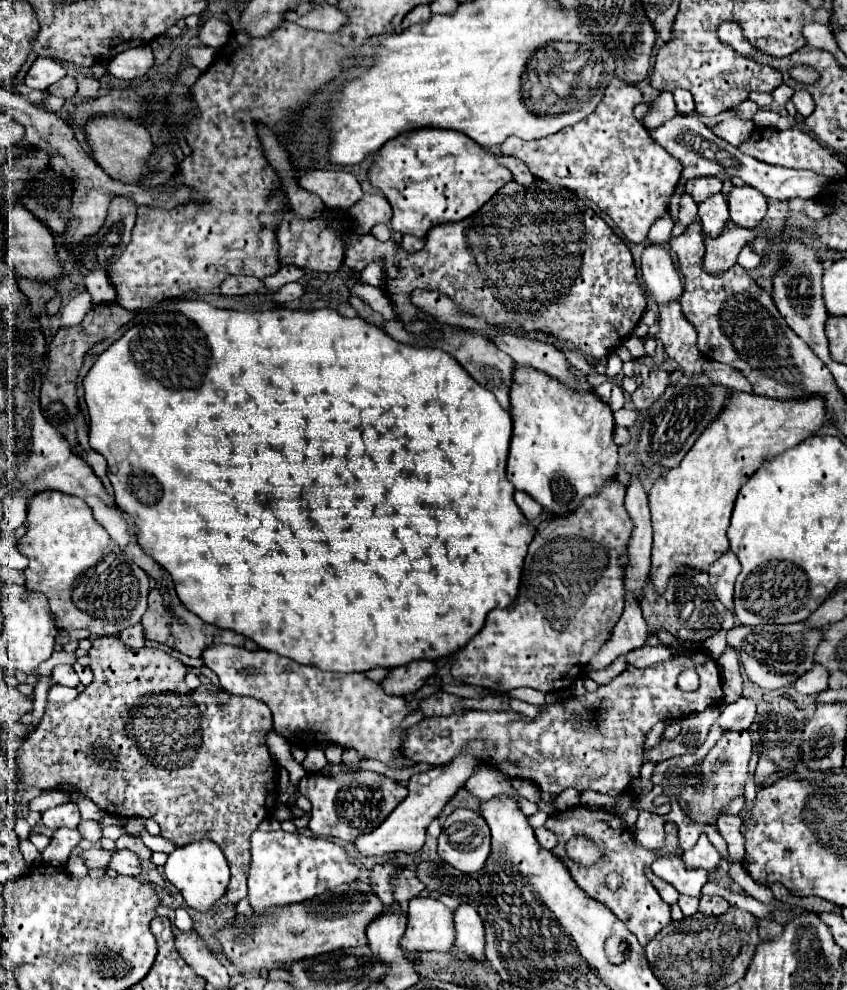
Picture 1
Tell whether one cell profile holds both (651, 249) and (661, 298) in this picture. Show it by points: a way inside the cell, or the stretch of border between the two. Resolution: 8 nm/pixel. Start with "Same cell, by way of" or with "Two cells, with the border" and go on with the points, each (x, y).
Same cell, by way of (656, 274)

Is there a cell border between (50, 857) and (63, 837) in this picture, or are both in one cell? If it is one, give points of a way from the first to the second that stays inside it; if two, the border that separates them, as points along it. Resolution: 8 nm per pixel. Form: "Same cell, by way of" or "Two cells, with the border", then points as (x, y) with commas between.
Same cell, by way of (62, 850)

